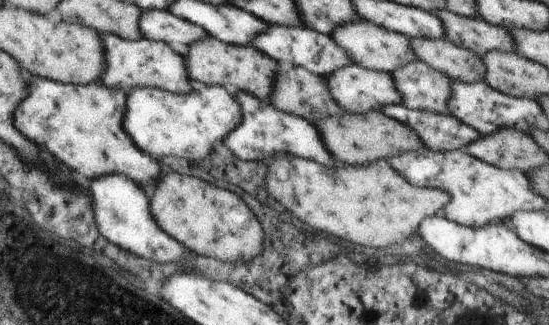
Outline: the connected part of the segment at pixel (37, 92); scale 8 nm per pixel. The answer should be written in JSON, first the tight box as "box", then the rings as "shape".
{"box":[16,77,161,183],"shape":[[[45,77],[31,79],[33,93],[17,112],[16,125],[31,141],[59,159],[85,181],[101,179],[103,173],[127,173],[139,183],[153,183],[161,175],[161,165],[135,145],[125,126],[129,94],[123,89],[101,83],[75,85],[51,81]]]}

